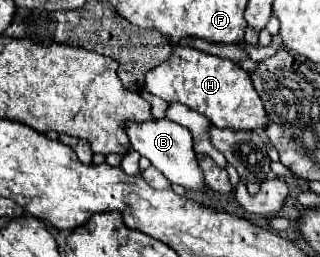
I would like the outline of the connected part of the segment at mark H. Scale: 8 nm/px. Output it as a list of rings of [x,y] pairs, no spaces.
[[[188,45],[172,47],[170,59],[146,73],[144,91],[164,99],[166,103],[184,103],[186,107],[206,115],[214,127],[232,131],[264,129],[268,119],[250,75],[234,61],[202,53]]]

